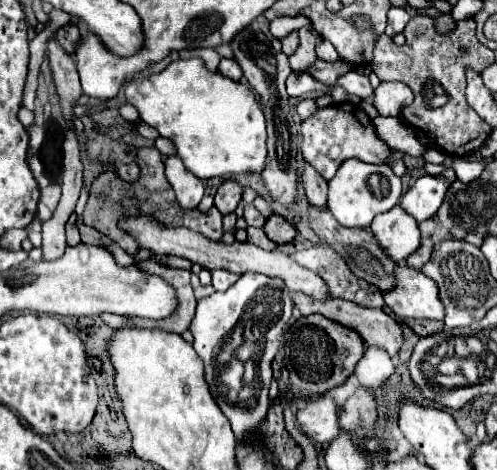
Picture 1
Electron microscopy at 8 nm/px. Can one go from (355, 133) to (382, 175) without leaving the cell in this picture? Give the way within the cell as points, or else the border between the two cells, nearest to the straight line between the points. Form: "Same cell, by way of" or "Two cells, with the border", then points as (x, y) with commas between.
Two cells, with the border (327, 181), (330, 181), (336, 175), (342, 162), (350, 158), (357, 158), (370, 164), (389, 165)

